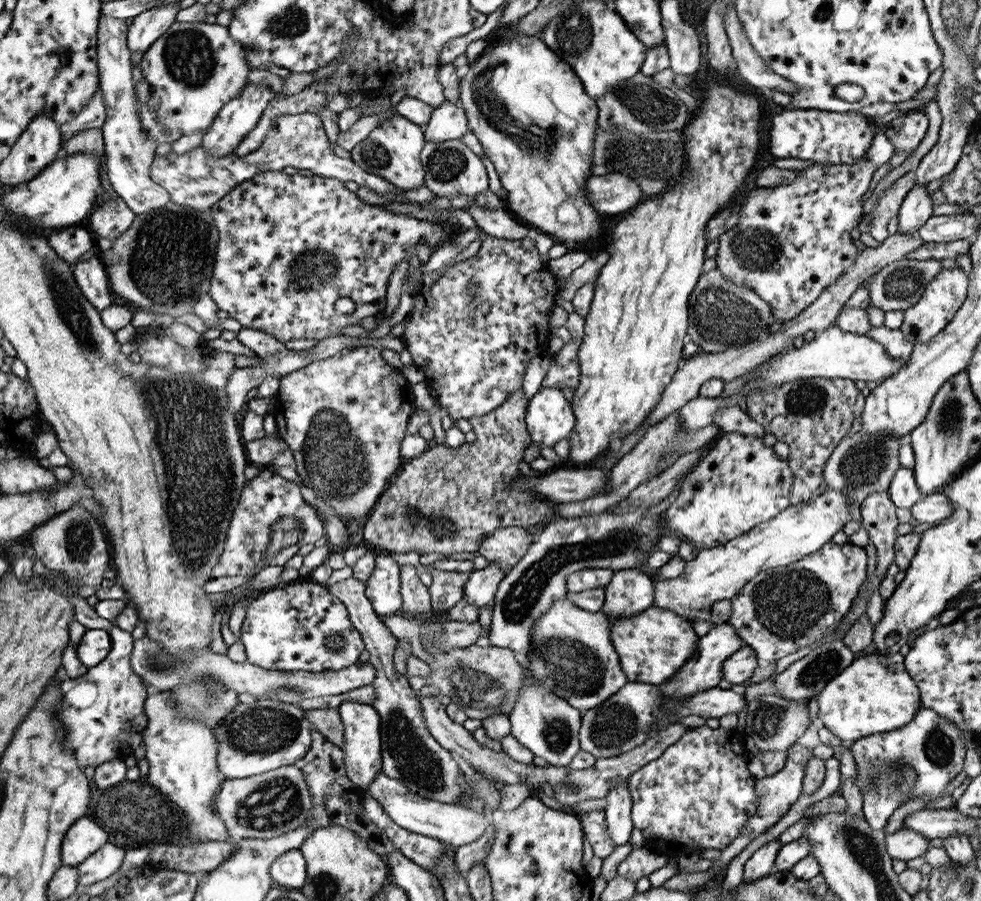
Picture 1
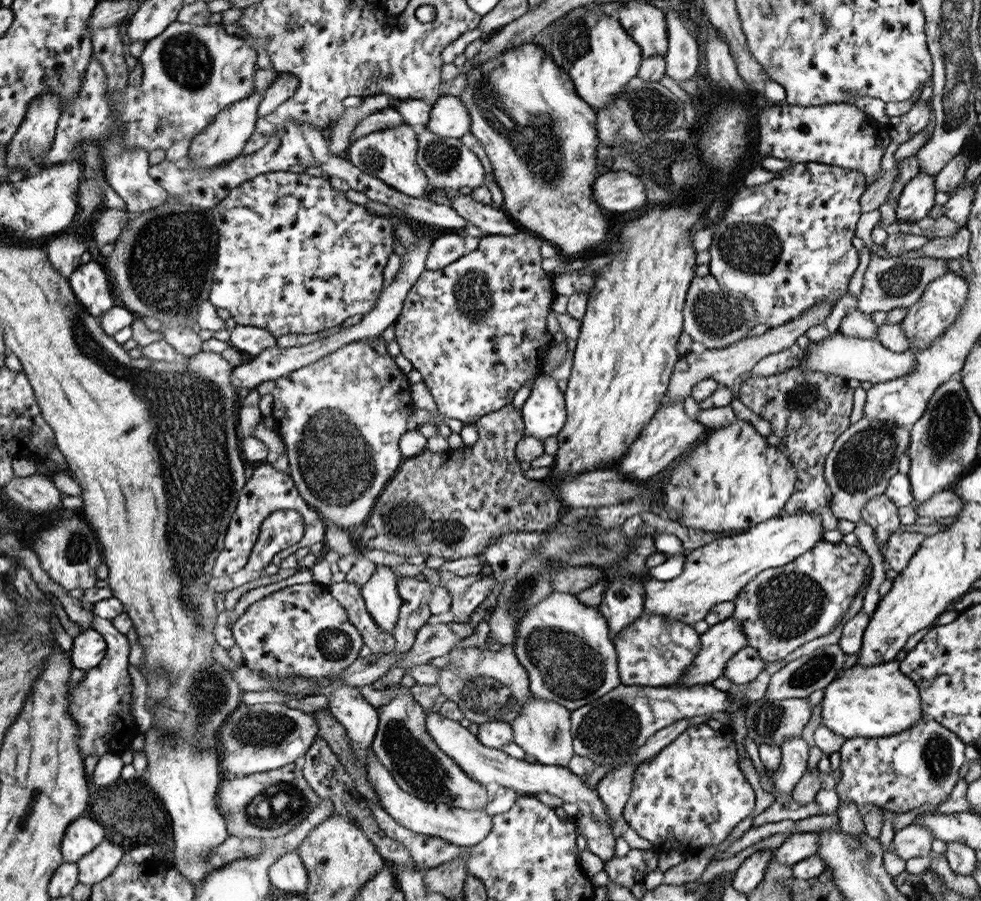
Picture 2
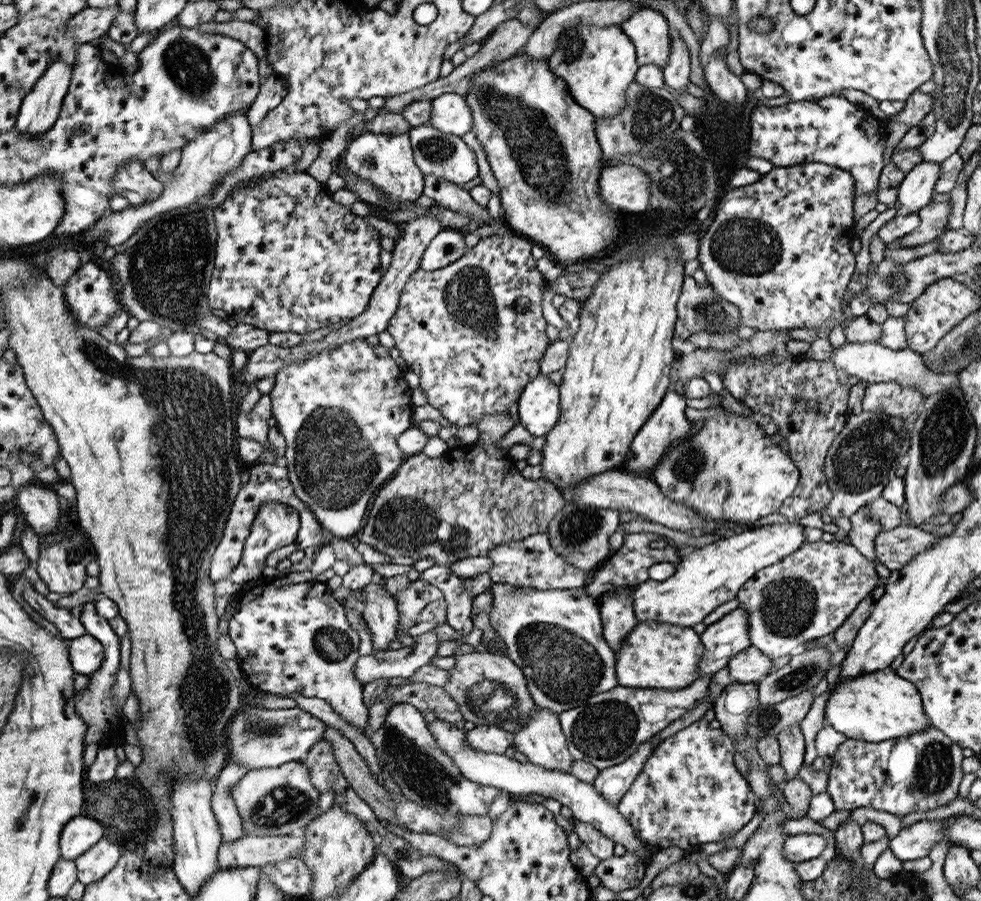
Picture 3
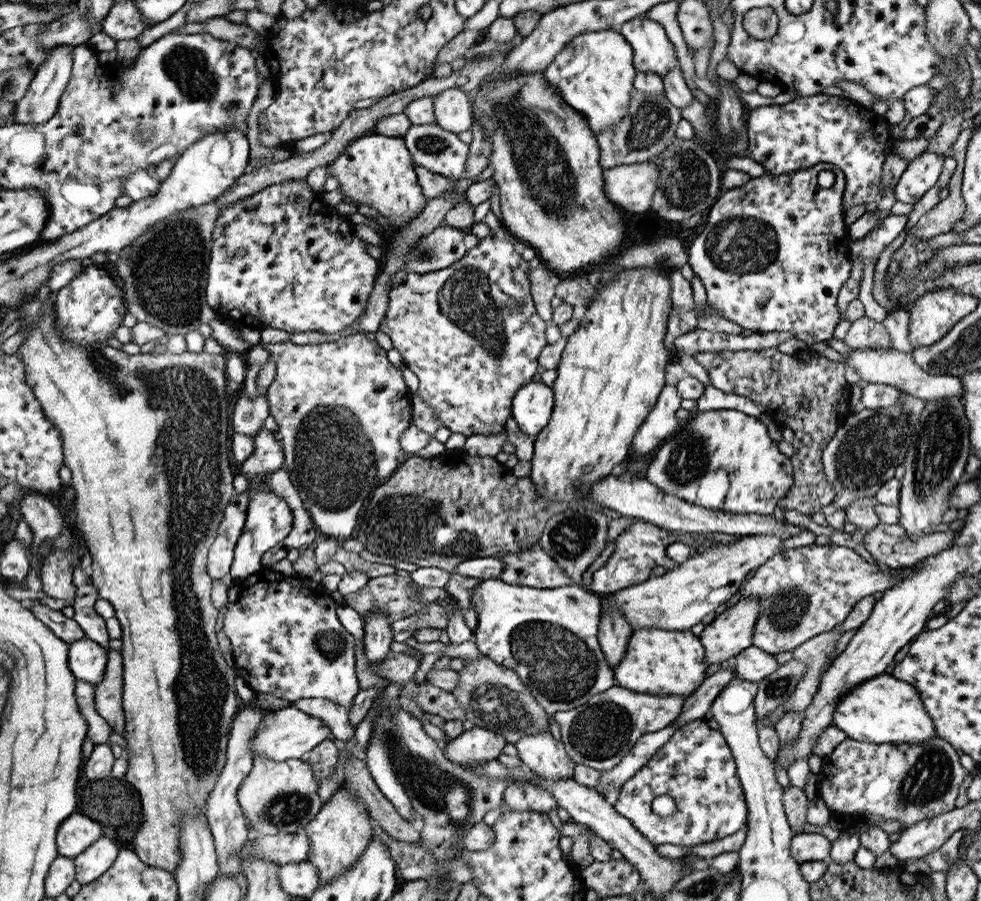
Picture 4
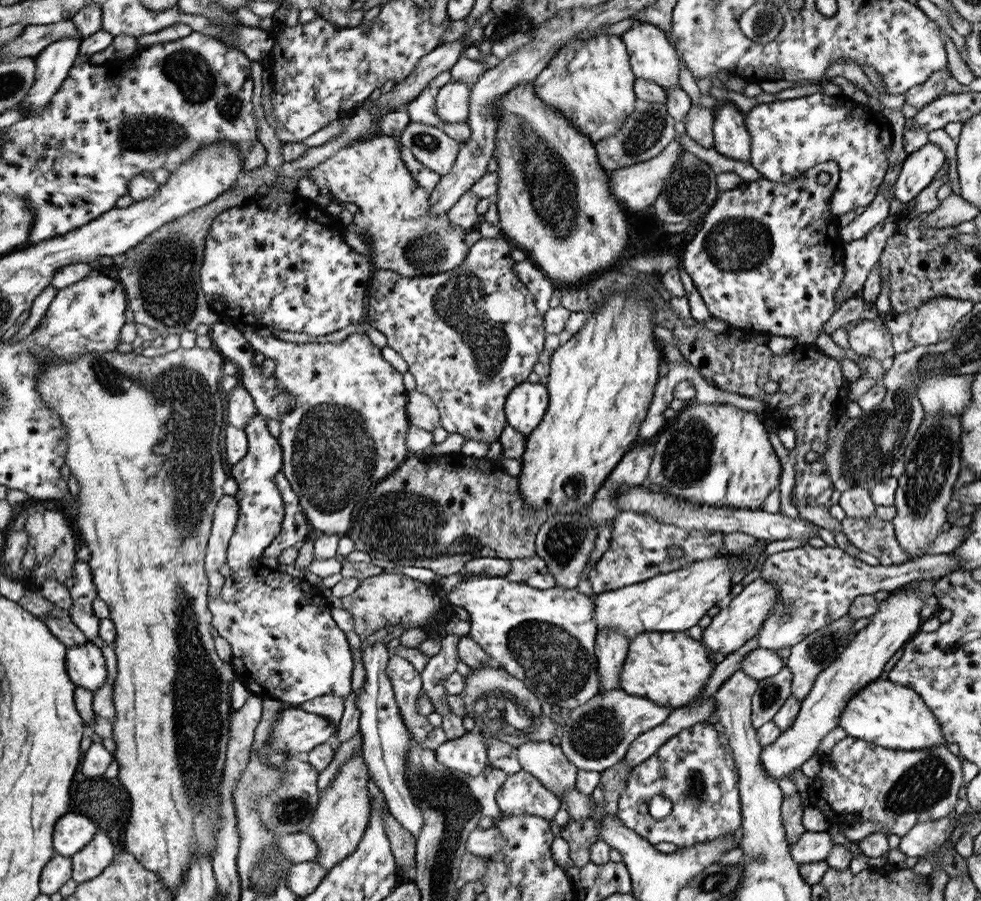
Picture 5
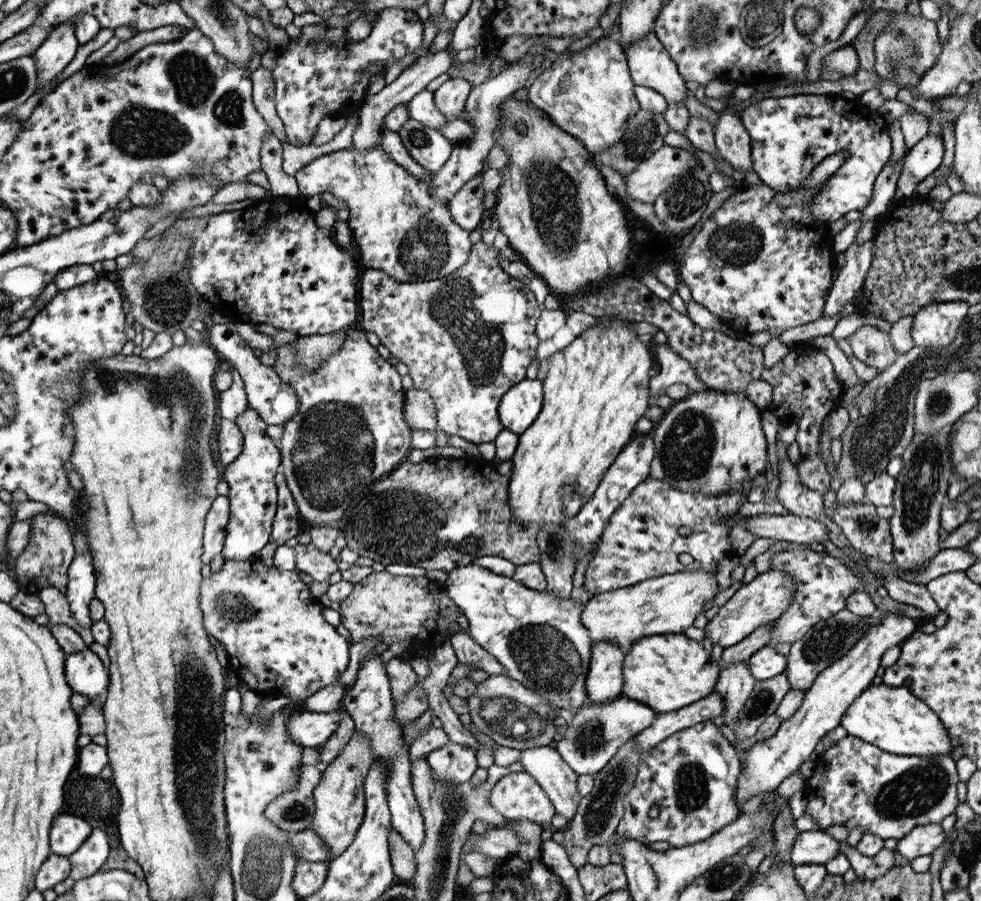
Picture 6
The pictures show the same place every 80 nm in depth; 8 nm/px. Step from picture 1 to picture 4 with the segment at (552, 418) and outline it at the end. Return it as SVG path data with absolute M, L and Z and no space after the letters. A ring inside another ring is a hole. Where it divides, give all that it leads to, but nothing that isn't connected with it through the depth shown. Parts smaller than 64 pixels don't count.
M543 381L523 384L513 396L512 418L518 424L521 434L537 435L554 412L554 391Z

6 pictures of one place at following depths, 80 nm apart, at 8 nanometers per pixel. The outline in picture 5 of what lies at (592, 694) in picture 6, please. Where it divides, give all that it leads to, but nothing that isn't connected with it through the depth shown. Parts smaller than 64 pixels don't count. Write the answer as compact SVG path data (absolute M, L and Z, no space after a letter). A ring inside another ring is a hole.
M604 629L598 631L595 646L602 695L620 688L620 672L628 655L629 641L614 629Z

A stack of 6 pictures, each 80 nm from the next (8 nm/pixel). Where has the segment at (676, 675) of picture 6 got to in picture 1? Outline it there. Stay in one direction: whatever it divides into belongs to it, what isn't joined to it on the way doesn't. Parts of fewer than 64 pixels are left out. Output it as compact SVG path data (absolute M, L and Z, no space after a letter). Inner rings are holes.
M652 606L638 615L610 623L610 638L630 683L662 685L678 672L698 647L693 623L665 608Z

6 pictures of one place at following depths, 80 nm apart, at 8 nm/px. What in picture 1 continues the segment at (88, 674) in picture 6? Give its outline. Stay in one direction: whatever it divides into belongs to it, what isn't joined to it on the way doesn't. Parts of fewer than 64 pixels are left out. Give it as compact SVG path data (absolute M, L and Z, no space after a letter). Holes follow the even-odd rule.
M87 629L75 652L84 666L91 669L105 660L113 647L113 637L106 629Z

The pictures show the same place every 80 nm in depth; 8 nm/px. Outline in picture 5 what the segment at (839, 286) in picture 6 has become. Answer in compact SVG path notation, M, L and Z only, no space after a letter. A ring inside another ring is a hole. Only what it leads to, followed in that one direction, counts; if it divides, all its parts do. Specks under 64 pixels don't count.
M888 216L882 223L869 230L864 238L845 244L846 274L834 293L836 306L841 305L840 300L844 296L854 297L862 290L874 266L879 262L883 246L894 234L897 222L895 216Z

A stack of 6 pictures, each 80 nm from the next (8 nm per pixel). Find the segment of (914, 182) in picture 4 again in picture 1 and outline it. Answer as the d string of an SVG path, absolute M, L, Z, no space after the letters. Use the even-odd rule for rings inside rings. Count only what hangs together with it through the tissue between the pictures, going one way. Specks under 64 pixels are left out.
M915 184L915 186L908 191L908 194L906 194L904 202L902 202L902 206L898 214L898 223L900 227L899 232L915 235L920 226L927 223L930 216L933 216L933 208L932 195L928 193L927 186L918 186L918 184Z

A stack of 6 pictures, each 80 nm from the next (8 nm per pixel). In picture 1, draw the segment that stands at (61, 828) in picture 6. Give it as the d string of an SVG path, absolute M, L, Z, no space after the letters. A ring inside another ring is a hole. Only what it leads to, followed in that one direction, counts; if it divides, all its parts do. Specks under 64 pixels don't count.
M88 817L78 819L62 843L61 855L66 866L77 867L94 852L100 850L109 840L109 833Z

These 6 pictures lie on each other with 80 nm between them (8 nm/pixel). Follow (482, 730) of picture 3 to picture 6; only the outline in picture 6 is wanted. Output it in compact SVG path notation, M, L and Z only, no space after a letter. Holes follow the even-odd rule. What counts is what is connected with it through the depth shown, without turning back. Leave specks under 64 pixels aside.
M455 742L434 750L427 756L433 779L447 784L467 784L479 768L476 755L476 751Z

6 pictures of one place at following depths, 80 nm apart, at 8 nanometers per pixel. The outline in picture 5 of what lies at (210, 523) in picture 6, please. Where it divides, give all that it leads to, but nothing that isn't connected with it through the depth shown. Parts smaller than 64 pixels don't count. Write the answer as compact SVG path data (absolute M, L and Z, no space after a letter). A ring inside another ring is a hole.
M226 495L217 504L209 536L209 548L206 551L206 572L218 572L218 568L228 562L229 542L234 534L238 515L240 504L236 496Z

